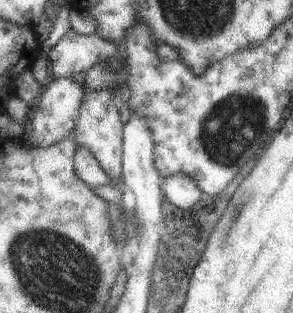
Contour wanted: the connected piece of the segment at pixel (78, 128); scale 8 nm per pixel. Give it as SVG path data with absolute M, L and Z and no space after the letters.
M101 88L101 90L91 89L83 94L83 100L77 108L77 118L75 118L72 129L75 148L89 150L89 154L95 158L101 170L115 184L119 184L120 179L122 126L119 119L119 103L109 90L105 90L105 88Z

